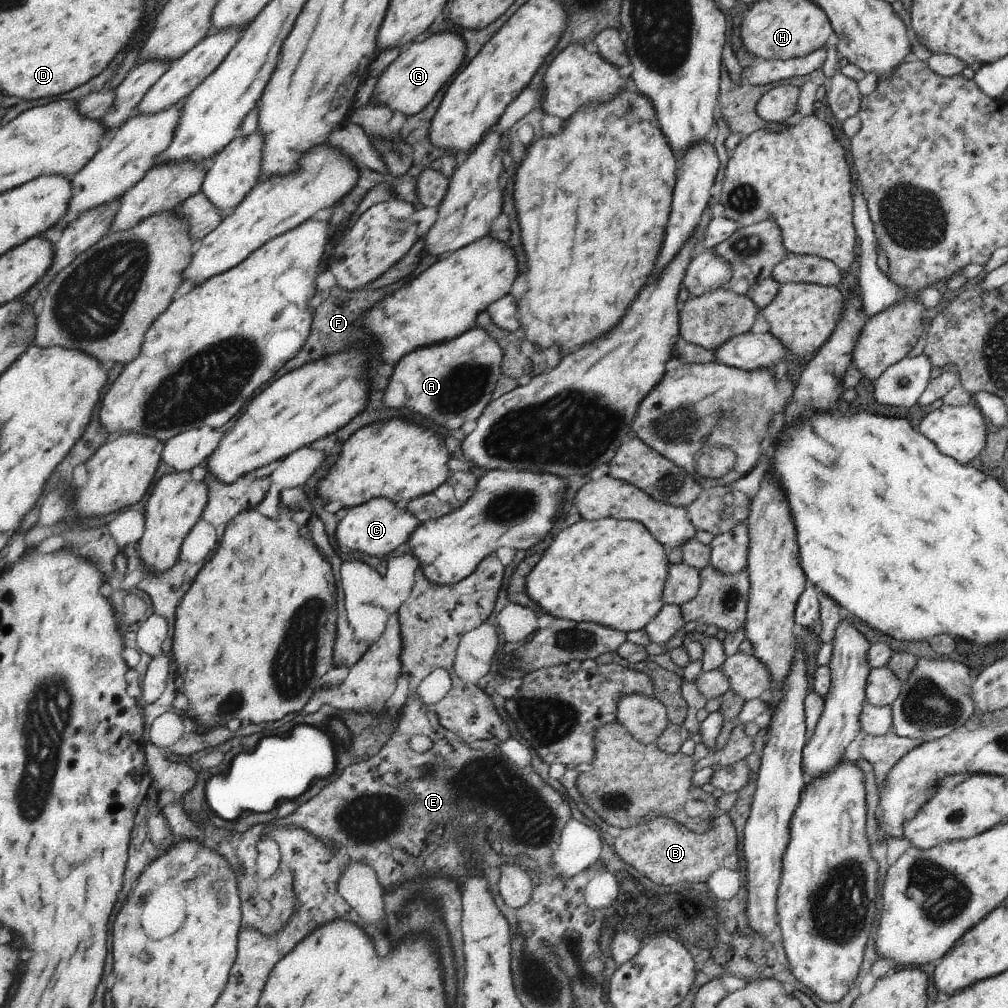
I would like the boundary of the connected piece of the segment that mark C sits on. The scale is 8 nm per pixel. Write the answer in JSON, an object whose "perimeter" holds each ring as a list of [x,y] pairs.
{"perimeter":[[[376,498],[348,512],[348,516],[338,524],[336,536],[338,536],[338,544],[342,548],[348,548],[350,554],[362,552],[370,556],[384,557],[394,552],[398,546],[410,542],[412,534],[421,524],[422,522],[406,506],[398,506],[388,498]]]}

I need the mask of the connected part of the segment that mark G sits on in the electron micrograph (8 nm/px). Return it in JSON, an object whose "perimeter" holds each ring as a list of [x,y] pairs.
{"perimeter":[[[439,31],[432,33],[422,42],[412,42],[382,72],[374,92],[376,102],[389,106],[395,114],[395,123],[404,116],[420,112],[444,86],[444,82],[456,74],[456,70],[464,62],[464,54],[466,54],[466,42],[462,40],[462,36],[453,31]]]}

